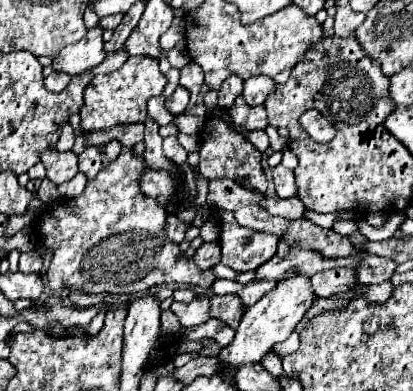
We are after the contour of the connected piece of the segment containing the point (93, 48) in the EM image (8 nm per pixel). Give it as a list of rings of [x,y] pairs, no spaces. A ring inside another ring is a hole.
[[[94,27],[86,33],[84,39],[80,39],[76,45],[64,47],[52,61],[52,67],[56,71],[68,73],[68,75],[80,75],[82,71],[94,69],[104,61],[104,41],[102,41],[102,29]]]

